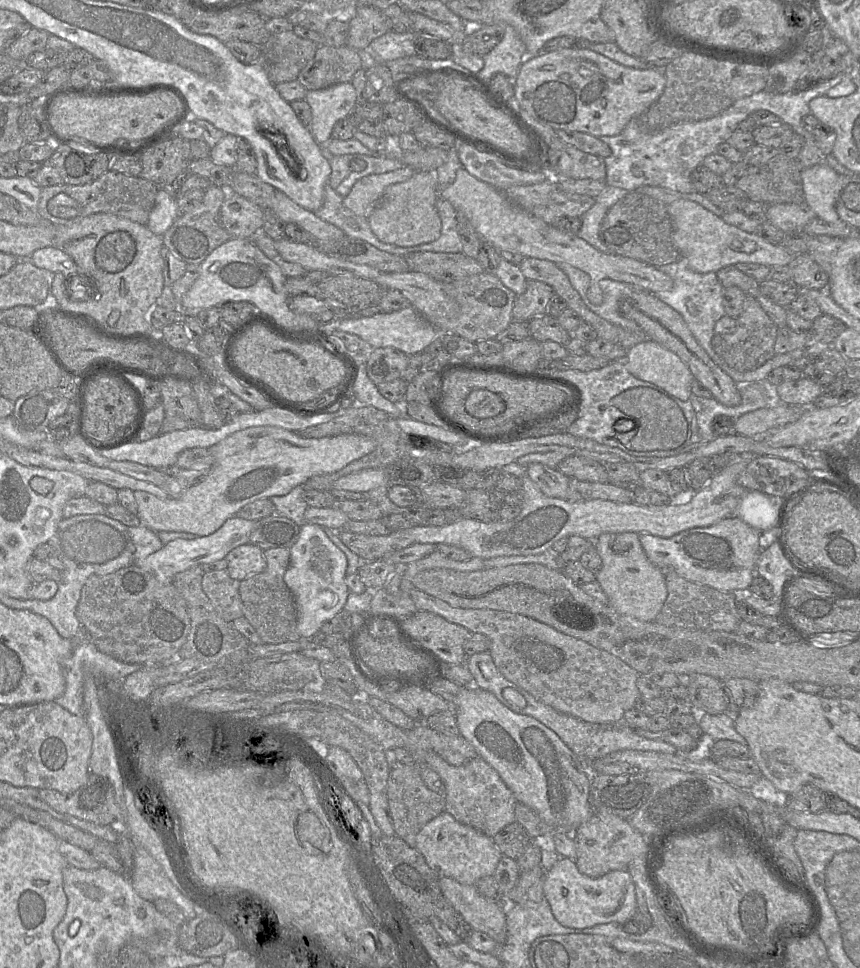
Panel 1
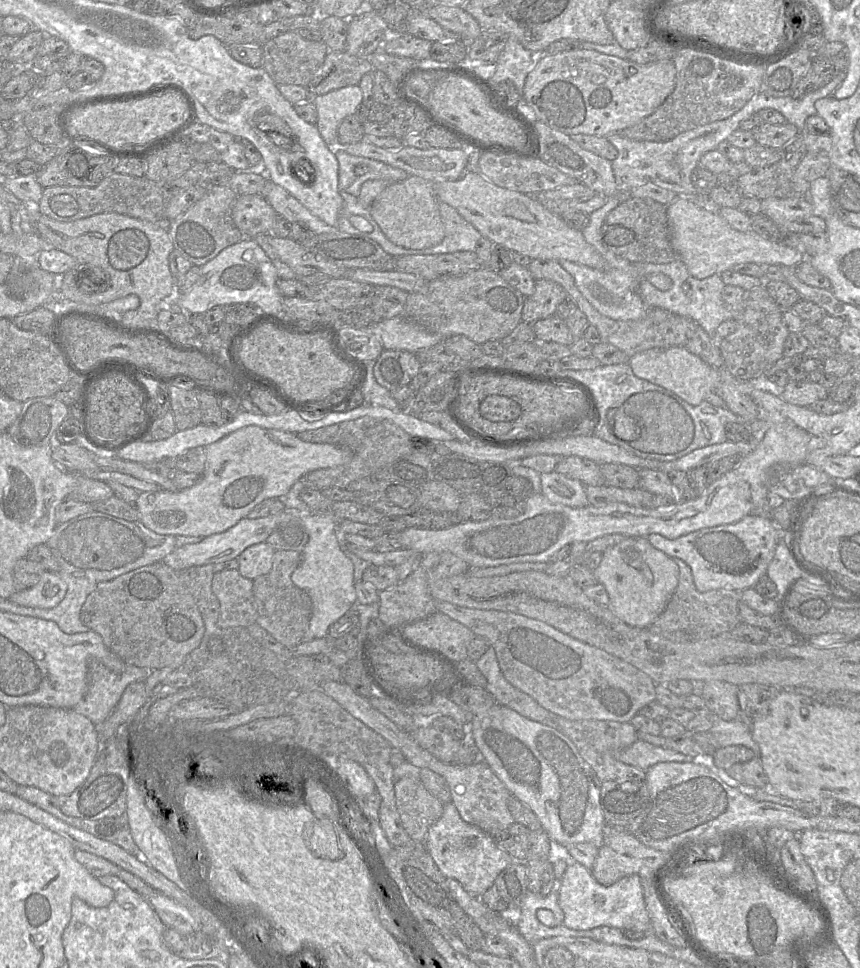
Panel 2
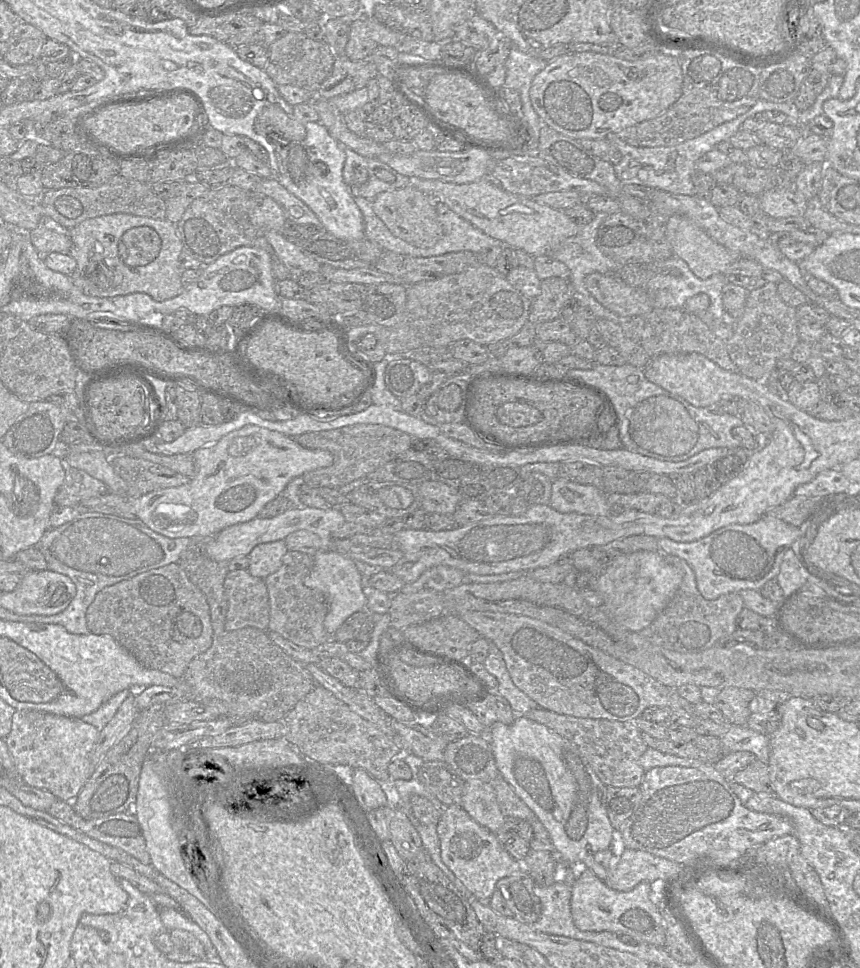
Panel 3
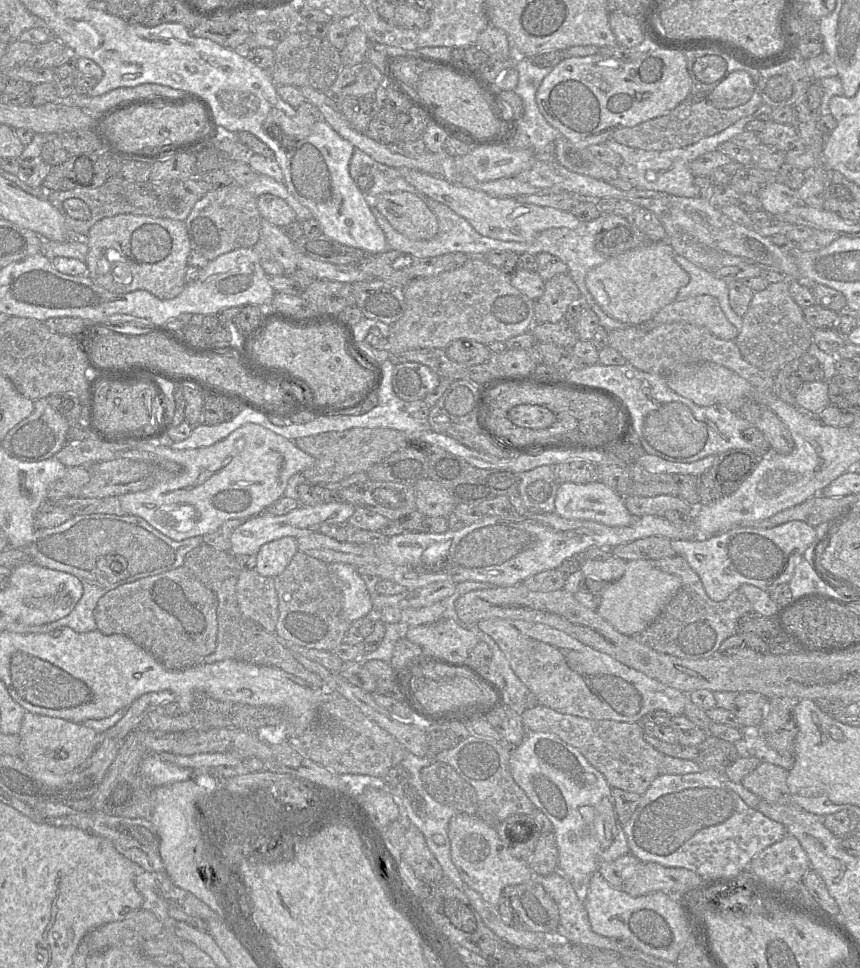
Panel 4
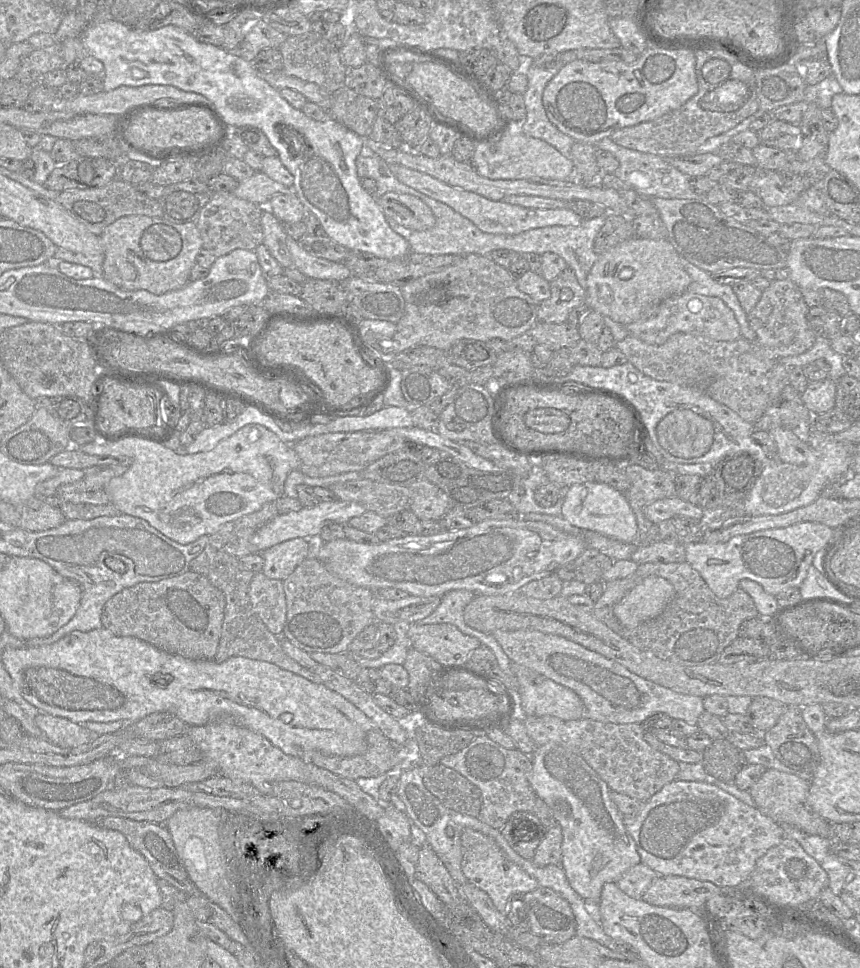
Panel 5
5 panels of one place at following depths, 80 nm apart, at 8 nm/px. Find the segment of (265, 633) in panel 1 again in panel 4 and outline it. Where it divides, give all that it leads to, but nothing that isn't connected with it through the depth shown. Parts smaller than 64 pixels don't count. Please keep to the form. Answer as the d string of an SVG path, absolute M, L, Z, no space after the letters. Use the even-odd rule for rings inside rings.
M298 551L286 569L273 579L279 608L274 634L281 641L330 652L343 643L351 623L343 620L341 592L328 564Z

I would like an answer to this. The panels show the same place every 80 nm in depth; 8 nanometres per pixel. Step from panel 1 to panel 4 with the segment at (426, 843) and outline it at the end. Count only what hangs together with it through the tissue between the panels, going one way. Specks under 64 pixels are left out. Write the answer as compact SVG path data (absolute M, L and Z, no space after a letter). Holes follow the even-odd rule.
M457 813L448 825L451 860L465 884L482 895L484 900L498 907L504 888L529 882L535 875L528 862L515 858L500 840L494 826L481 817Z

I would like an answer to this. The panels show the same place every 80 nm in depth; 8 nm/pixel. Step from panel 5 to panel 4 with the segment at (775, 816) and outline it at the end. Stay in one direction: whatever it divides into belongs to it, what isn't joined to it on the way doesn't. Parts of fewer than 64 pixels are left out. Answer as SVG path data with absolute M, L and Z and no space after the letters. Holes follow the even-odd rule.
M762 762L754 771L746 775L741 784L760 799L777 802L788 794L788 771L772 763Z

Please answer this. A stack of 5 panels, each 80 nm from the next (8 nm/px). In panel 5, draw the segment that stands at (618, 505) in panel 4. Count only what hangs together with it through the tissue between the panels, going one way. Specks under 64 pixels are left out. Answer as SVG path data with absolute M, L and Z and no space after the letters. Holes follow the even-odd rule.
M587 482L568 487L561 517L571 525L623 543L636 543L638 526L635 514L625 495L611 486L599 482Z

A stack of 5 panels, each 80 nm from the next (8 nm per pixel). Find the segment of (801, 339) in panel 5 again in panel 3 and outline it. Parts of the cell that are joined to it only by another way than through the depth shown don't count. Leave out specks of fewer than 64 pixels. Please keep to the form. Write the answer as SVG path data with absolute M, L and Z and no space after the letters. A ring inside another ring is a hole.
M767 282L749 292L743 315L735 324L734 335L725 341L728 354L741 375L764 380L779 360L790 358L800 341L797 310L787 305L777 292L777 283Z

